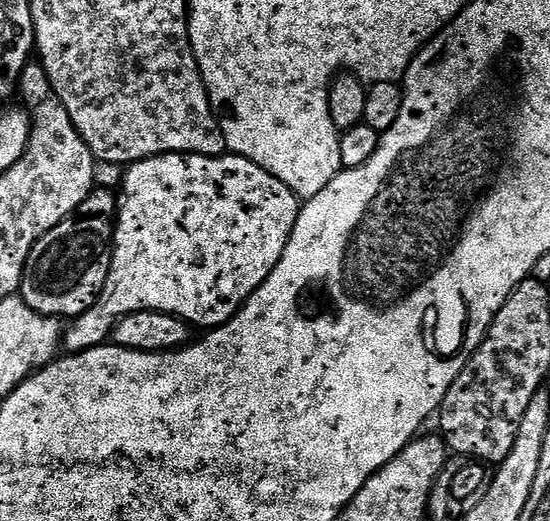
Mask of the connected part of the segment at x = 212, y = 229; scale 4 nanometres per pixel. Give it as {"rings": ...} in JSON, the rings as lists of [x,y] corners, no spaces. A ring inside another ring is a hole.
{"rings":[[[167,152],[163,156],[150,156],[147,160],[139,160],[126,169],[123,176],[123,193],[117,196],[117,215],[115,218],[115,242],[111,249],[111,265],[109,278],[97,298],[97,302],[83,315],[83,336],[87,340],[99,340],[108,343],[112,339],[115,325],[123,317],[134,312],[164,312],[170,316],[180,316],[192,326],[200,324],[203,330],[210,330],[224,324],[229,318],[239,313],[245,301],[263,285],[265,278],[277,266],[281,254],[285,254],[285,246],[293,234],[293,226],[299,217],[301,201],[285,182],[273,178],[261,166],[249,162],[244,156],[224,154],[221,156],[196,156],[182,152]]]}

